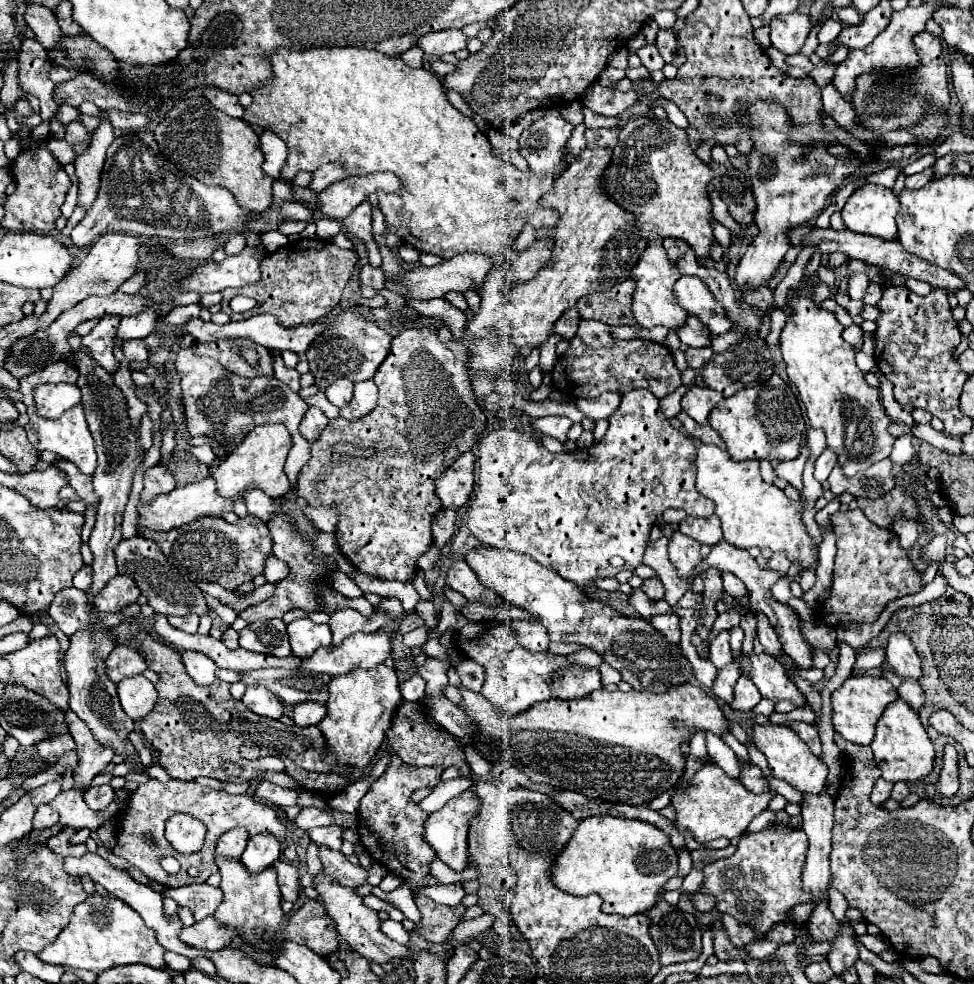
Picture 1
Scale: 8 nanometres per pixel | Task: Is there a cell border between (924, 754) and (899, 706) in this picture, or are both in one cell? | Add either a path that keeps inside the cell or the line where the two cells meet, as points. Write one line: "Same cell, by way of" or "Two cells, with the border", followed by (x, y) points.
Same cell, by way of (913, 730)

